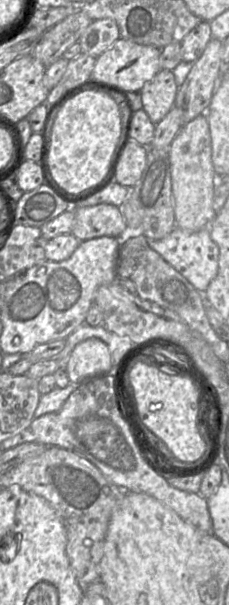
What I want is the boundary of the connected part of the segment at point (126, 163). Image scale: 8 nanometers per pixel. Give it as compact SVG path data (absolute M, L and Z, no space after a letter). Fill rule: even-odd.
M131 141L119 161L115 182L127 188L134 187L146 166L147 156L147 147Z

